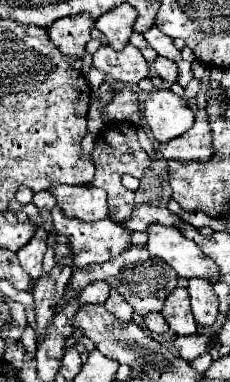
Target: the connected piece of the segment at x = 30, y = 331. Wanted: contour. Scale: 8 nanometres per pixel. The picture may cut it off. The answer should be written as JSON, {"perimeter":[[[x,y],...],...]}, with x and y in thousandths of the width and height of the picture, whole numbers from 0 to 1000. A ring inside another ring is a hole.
{"perimeter":[[[130,853],[113,856],[91,880],[91,895],[117,924],[152,935],[161,916],[161,885],[148,861]]]}

